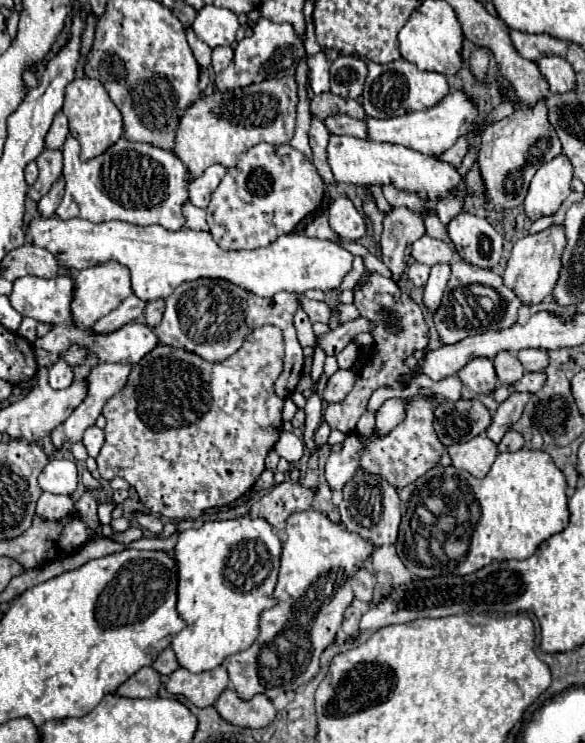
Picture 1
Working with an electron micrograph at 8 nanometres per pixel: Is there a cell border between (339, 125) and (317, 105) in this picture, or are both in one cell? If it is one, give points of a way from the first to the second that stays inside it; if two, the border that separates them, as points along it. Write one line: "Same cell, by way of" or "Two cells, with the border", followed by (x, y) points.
Two cells, with the border (323, 121), (326, 117), (335, 114), (346, 114), (347, 116), (352, 116), (357, 120), (364, 120)

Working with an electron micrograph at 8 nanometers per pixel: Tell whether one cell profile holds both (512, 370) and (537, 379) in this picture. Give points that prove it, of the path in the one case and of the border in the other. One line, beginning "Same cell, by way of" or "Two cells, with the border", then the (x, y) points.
Two cells, with the border (508, 387), (511, 384), (519, 383), (526, 371)

